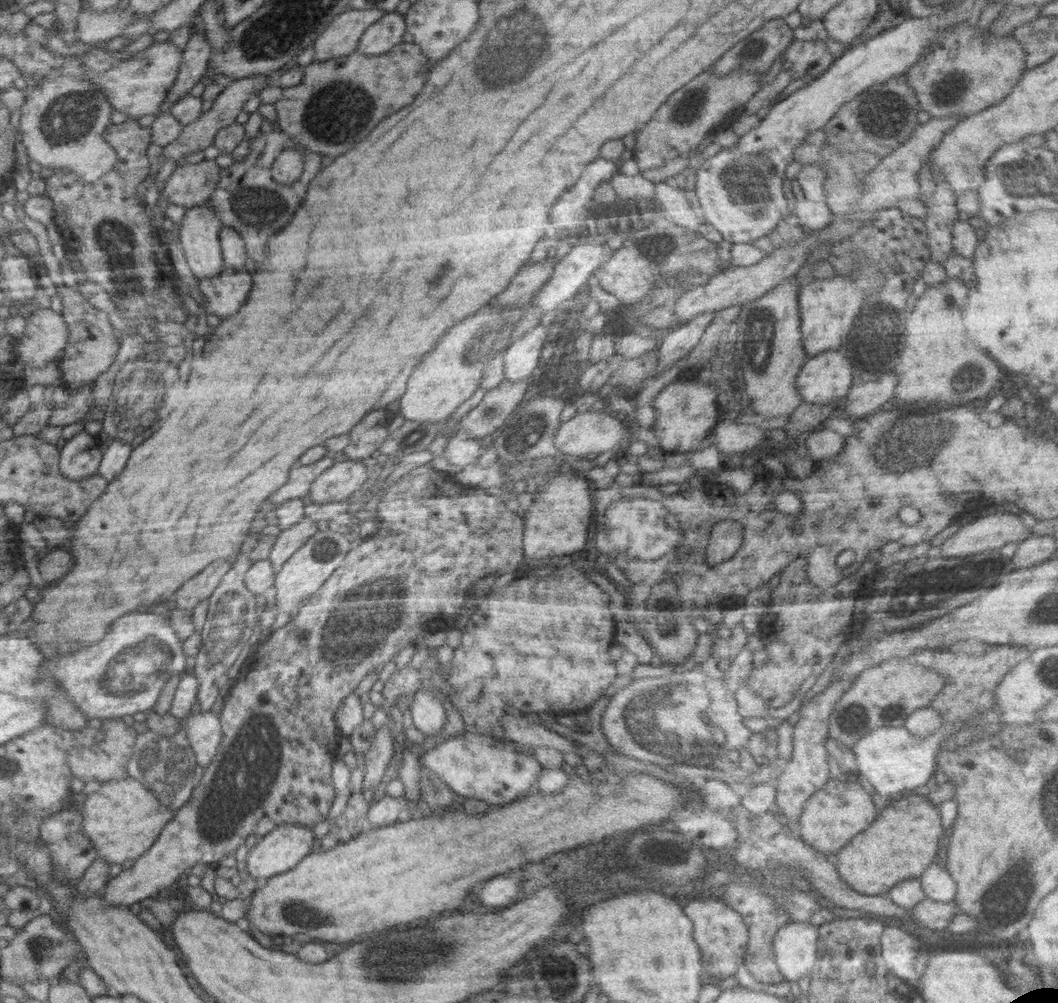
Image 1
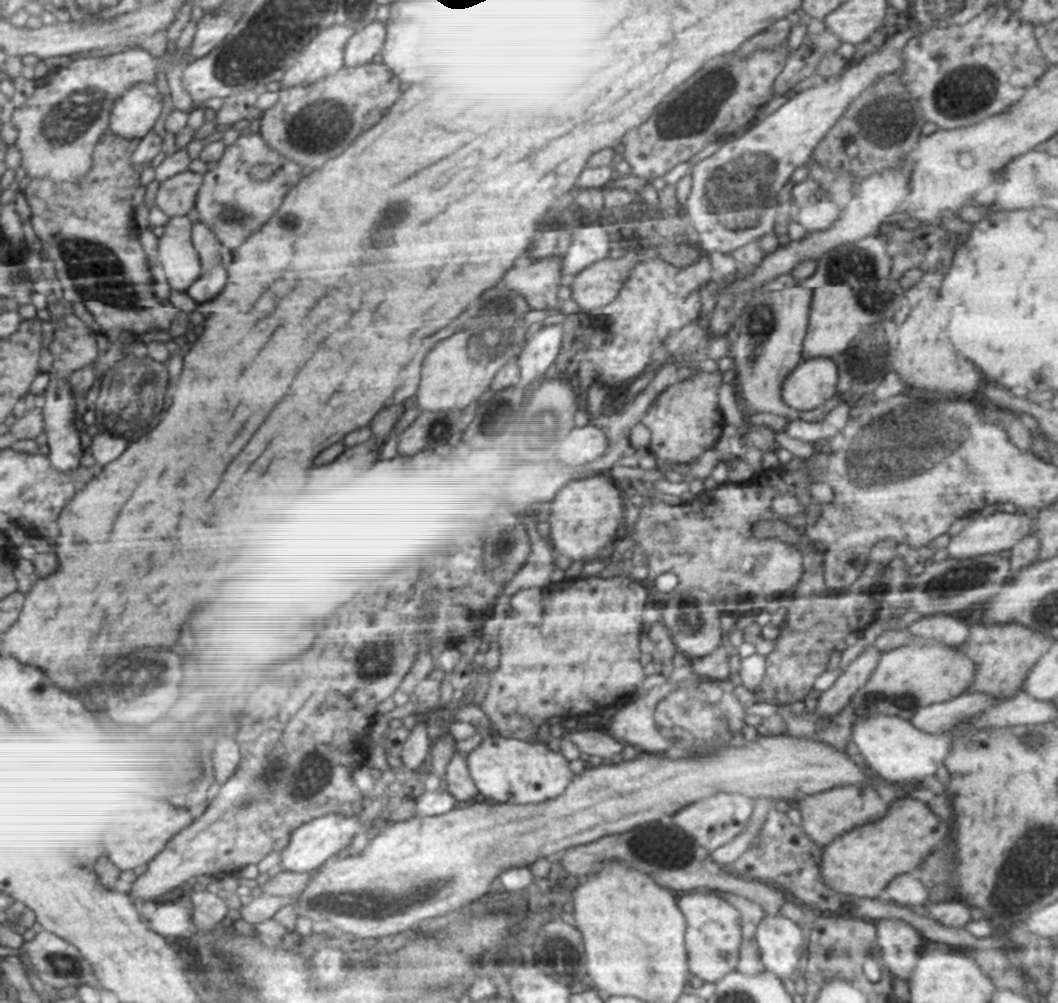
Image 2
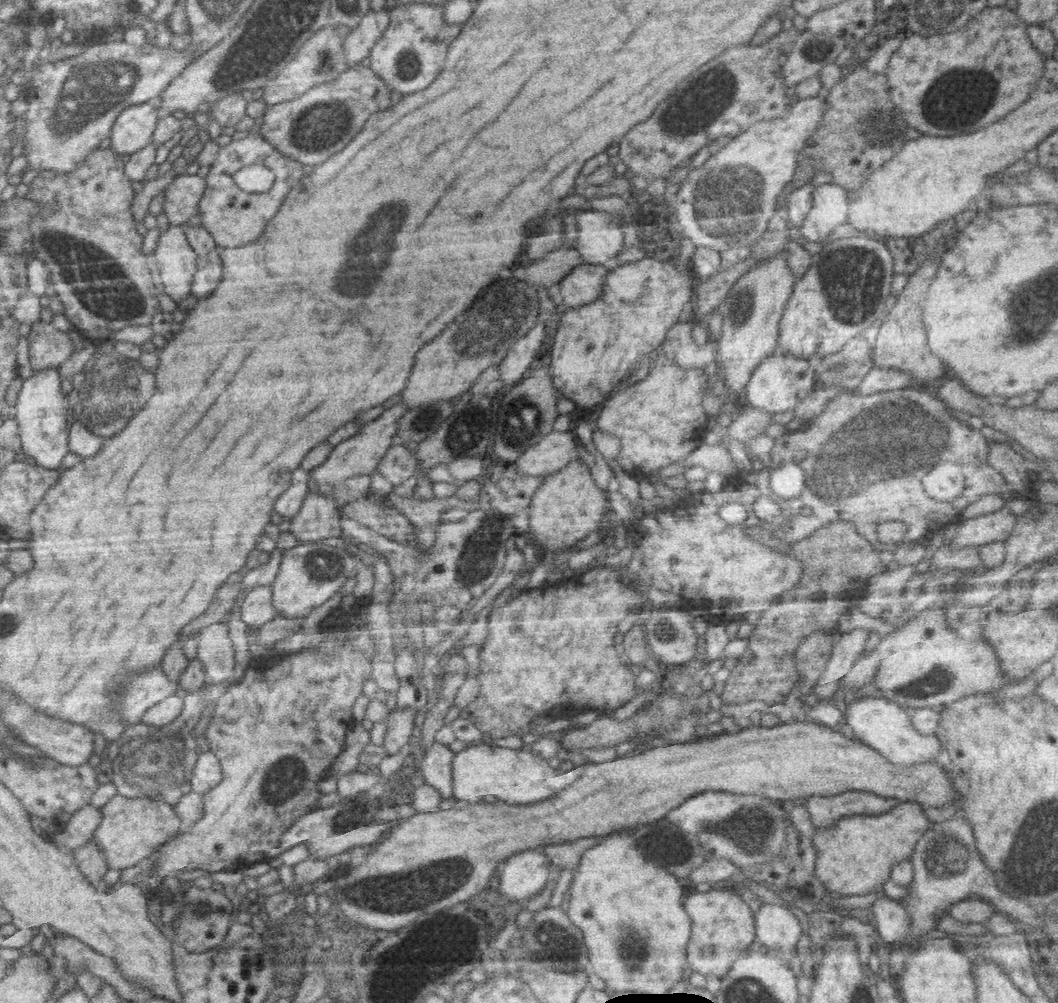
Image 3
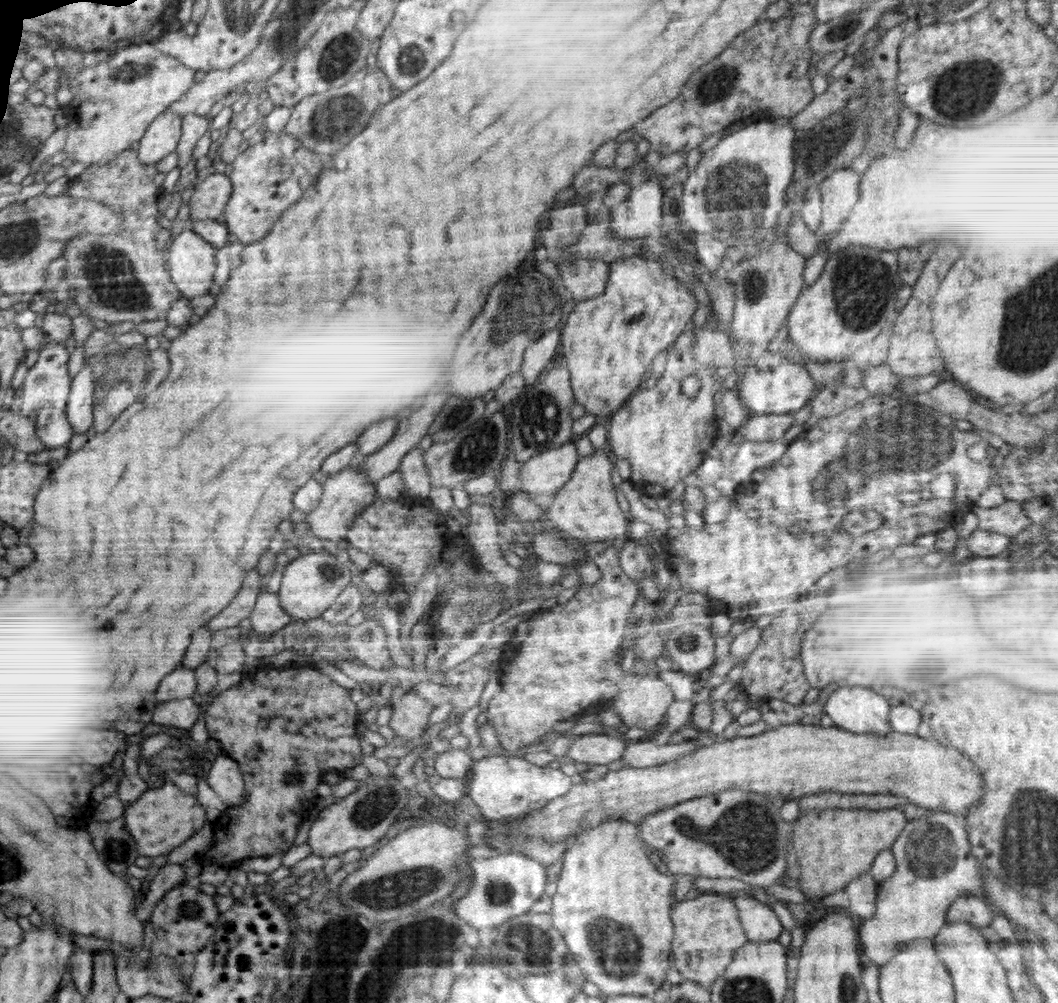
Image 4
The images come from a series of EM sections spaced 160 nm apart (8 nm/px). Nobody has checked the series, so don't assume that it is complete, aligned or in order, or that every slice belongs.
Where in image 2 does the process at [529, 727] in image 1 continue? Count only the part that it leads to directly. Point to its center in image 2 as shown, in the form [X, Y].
[594, 744]

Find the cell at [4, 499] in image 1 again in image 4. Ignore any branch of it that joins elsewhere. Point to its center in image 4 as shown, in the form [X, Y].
[9, 493]

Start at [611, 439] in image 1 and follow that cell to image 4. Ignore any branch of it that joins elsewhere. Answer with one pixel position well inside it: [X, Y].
[545, 474]

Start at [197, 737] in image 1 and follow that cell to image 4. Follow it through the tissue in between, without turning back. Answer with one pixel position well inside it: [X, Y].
[226, 778]

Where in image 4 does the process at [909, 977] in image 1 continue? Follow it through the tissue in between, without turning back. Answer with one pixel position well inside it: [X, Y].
[862, 890]

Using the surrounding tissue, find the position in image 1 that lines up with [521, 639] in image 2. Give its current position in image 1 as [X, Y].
[488, 621]

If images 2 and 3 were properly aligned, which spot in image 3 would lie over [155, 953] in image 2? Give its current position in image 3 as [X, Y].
[160, 949]

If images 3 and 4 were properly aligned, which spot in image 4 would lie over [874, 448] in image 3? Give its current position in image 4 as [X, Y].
[881, 455]

